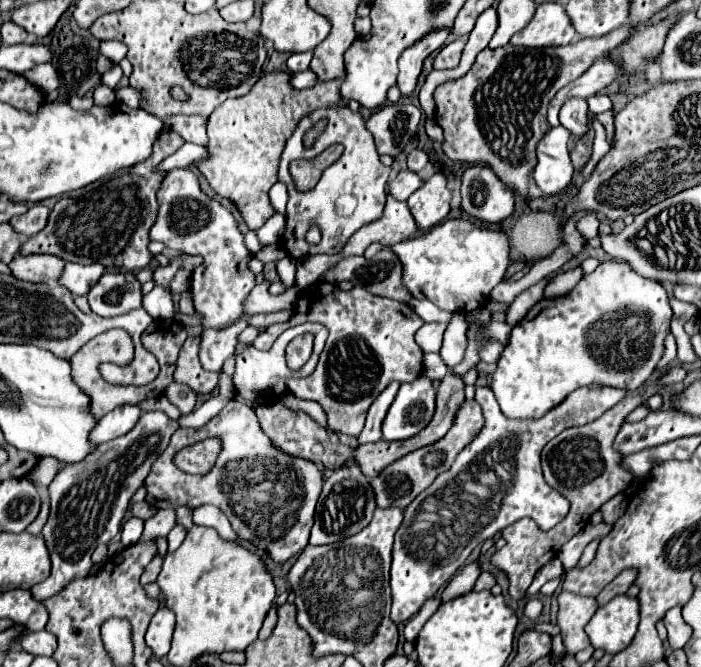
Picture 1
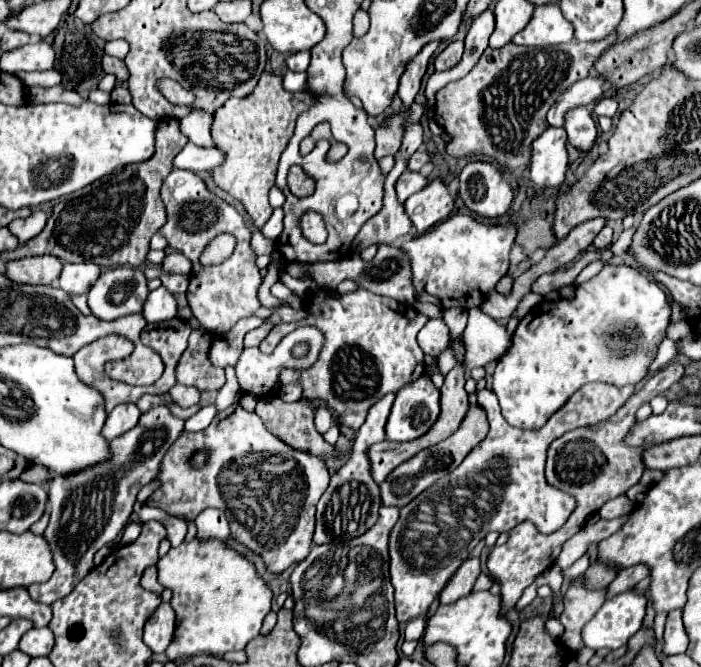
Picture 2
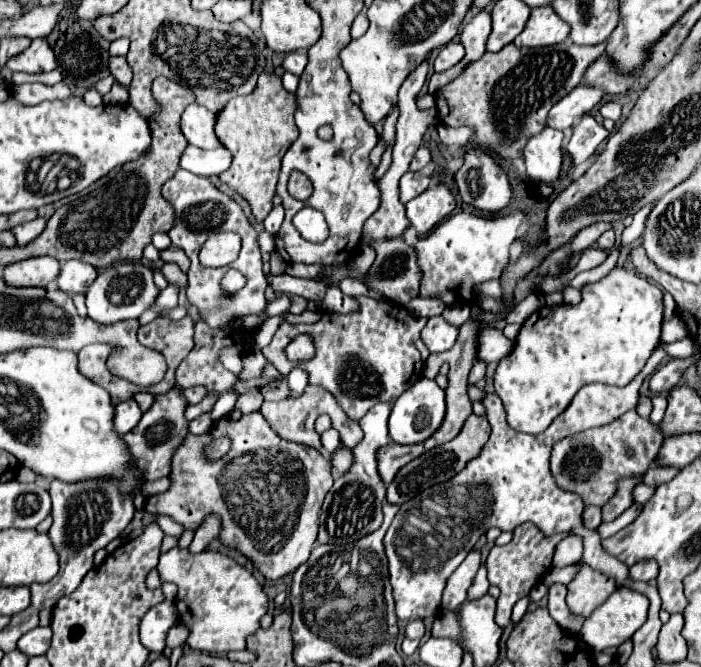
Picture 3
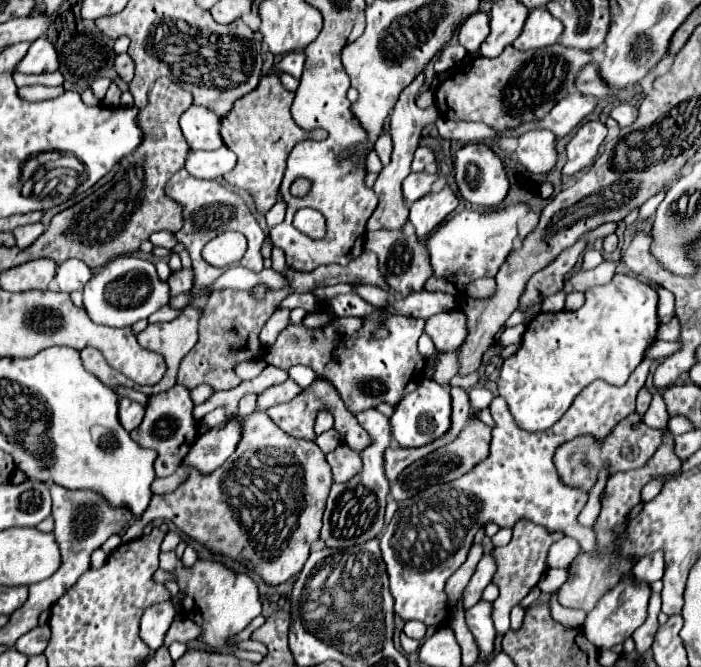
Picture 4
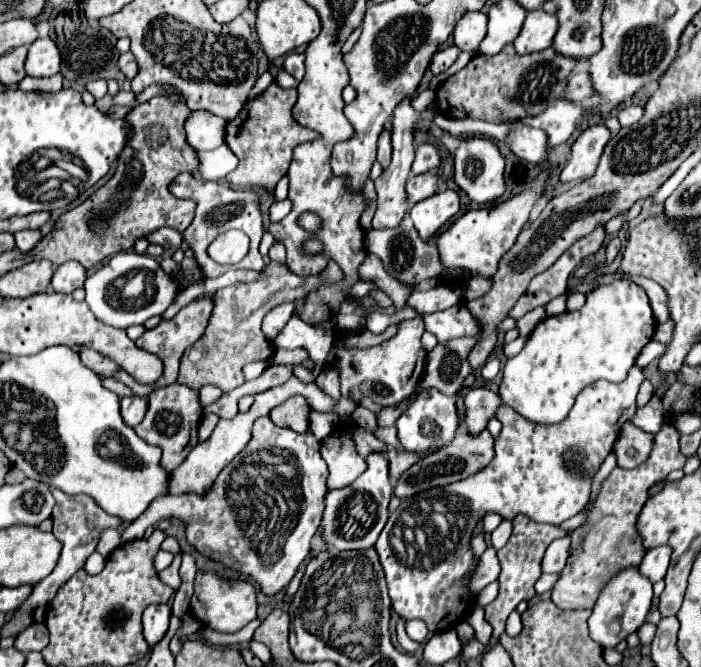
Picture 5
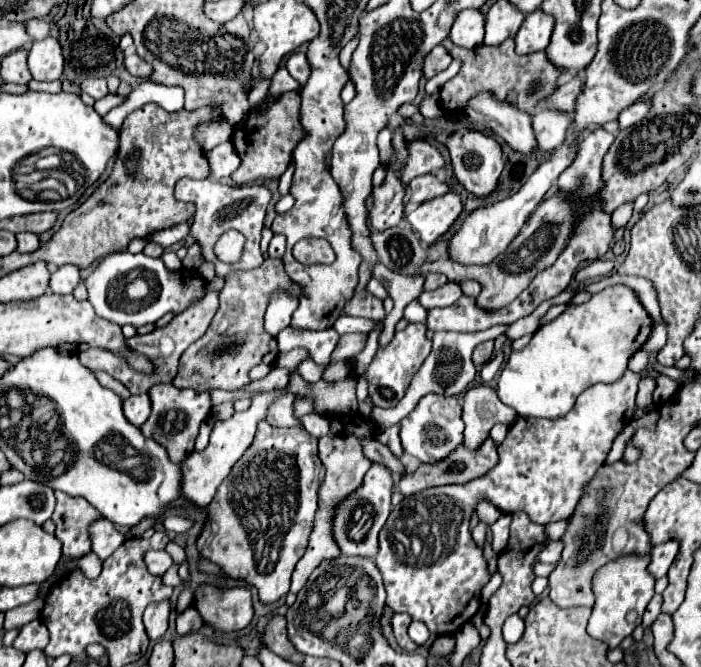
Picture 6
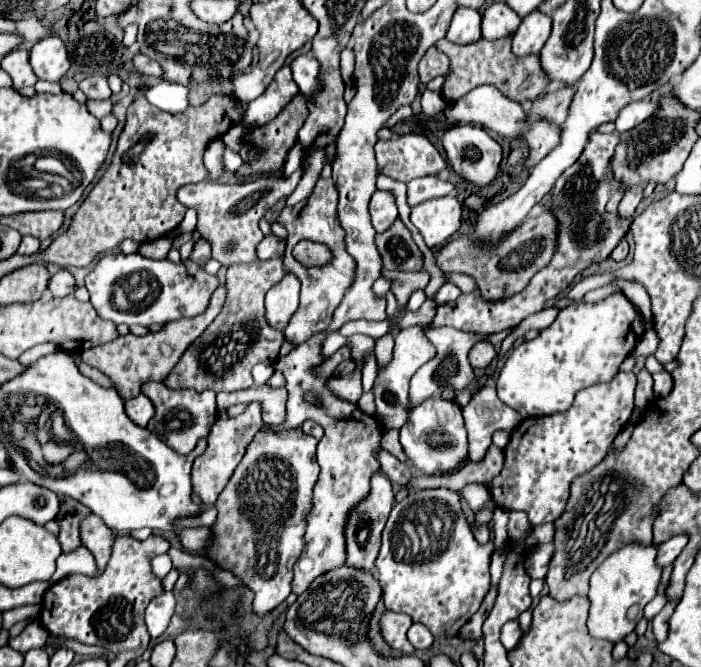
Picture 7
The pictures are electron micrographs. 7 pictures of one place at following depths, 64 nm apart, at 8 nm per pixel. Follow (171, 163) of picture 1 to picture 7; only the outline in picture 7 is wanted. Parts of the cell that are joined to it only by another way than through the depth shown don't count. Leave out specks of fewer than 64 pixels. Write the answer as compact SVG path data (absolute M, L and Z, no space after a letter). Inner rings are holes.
M226 148L226 152L224 152L224 168L226 168L228 172L236 172L240 166L242 166L240 156L234 154L234 152L230 152L230 150Z

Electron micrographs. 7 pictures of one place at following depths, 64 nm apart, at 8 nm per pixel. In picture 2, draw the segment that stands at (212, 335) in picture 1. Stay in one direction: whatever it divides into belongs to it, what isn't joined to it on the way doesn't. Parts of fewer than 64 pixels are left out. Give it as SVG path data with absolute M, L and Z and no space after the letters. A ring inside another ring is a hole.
M248 316L248 318L240 320L236 326L233 326L230 332L219 335L210 348L210 362L214 366L220 366L220 368L236 366L240 352L244 349L243 339L245 334L252 328L260 326L260 324L262 324L262 318Z

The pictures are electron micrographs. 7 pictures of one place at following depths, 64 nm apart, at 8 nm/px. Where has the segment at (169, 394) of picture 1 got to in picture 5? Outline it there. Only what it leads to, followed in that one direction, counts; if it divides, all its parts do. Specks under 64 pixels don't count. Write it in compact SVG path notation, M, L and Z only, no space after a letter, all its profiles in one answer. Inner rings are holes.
M204 386L204 388L200 390L200 400L202 400L204 406L216 402L220 396L222 396L222 390L216 388L216 386Z

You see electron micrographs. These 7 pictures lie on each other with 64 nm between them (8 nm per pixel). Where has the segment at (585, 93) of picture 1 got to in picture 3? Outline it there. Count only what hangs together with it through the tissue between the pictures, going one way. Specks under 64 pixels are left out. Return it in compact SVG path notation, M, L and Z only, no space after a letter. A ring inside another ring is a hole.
M576 86L570 94L566 94L558 104L552 106L548 114L548 126L556 130L568 130L574 126L578 116L588 114L600 100L604 92L600 88L590 88L590 86Z

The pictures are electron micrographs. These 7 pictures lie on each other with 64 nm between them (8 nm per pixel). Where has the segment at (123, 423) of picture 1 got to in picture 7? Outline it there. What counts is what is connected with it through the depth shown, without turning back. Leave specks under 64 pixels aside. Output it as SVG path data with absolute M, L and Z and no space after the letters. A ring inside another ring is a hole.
M140 394L140 396L136 396L136 398L132 398L132 400L126 402L126 414L138 426L146 426L150 422L150 418L154 416L154 406L152 406L150 398L144 398Z

